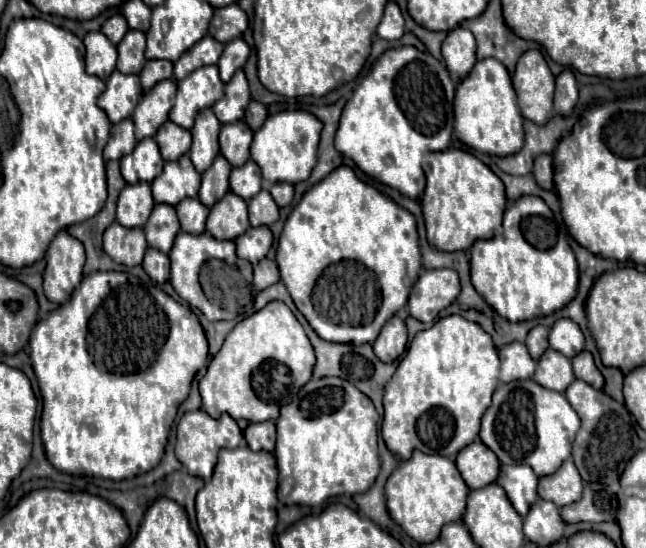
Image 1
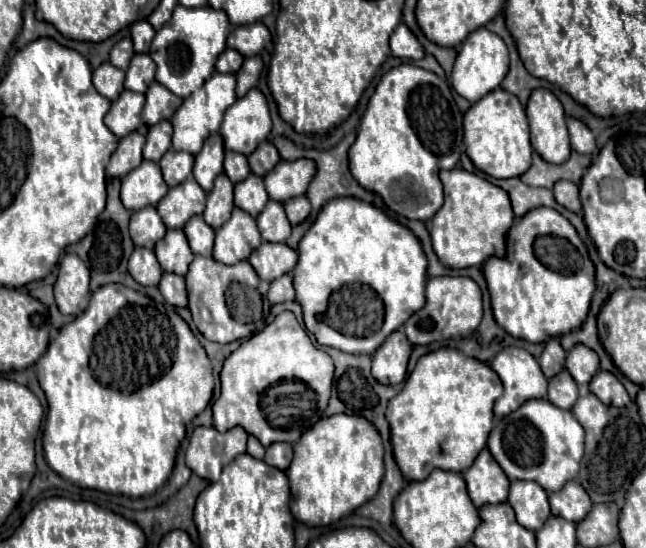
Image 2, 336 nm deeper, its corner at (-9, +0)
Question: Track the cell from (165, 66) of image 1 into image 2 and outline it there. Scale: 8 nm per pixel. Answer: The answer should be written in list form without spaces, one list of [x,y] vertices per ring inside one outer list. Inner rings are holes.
[[[157,81],[153,83],[153,87],[149,87],[149,91],[145,93],[147,101],[145,101],[145,107],[143,107],[143,123],[147,127],[159,123],[159,121],[169,121],[171,115],[177,111],[177,107],[181,105],[181,99],[175,97],[167,87],[159,85]]]

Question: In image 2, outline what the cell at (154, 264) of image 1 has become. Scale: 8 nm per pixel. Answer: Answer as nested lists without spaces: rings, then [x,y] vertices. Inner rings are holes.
[[[165,273],[159,291],[163,293],[165,301],[175,305],[175,307],[187,307],[187,287],[185,287],[185,277],[181,275],[169,275]]]

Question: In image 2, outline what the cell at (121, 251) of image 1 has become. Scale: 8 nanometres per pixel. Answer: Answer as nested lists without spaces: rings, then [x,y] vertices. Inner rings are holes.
[[[135,247],[131,259],[129,259],[129,275],[145,287],[157,287],[161,281],[161,265],[157,263],[157,257],[151,249]]]

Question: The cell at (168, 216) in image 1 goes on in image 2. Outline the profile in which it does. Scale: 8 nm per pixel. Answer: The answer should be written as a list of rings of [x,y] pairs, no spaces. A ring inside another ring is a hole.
[[[169,229],[167,235],[161,239],[161,243],[157,243],[155,255],[165,273],[177,273],[177,275],[185,275],[189,263],[195,257],[193,251],[189,249],[185,233],[173,229]]]

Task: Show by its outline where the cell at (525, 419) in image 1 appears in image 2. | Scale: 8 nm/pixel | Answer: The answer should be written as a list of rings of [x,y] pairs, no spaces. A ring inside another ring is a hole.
[[[531,399],[511,415],[495,421],[487,447],[511,481],[535,481],[547,493],[555,493],[577,477],[583,437],[585,431],[571,411],[559,409],[545,399]]]

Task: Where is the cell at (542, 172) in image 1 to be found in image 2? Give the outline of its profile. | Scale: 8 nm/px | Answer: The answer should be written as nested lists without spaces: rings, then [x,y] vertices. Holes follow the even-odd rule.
[[[557,181],[553,187],[553,195],[557,203],[561,203],[565,209],[573,213],[581,213],[581,201],[579,201],[579,187],[571,181]]]

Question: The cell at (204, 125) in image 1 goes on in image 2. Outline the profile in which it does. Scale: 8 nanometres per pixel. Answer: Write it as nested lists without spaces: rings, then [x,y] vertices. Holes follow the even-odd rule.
[[[213,135],[205,141],[203,149],[195,155],[195,167],[193,167],[193,177],[201,185],[205,193],[213,189],[213,181],[217,175],[223,173],[223,139],[221,135]]]

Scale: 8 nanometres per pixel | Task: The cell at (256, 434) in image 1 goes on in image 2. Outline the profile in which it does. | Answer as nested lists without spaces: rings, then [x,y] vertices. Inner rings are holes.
[[[273,443],[273,447],[267,447],[265,463],[273,465],[281,471],[287,471],[291,459],[293,459],[293,447],[289,443]]]

